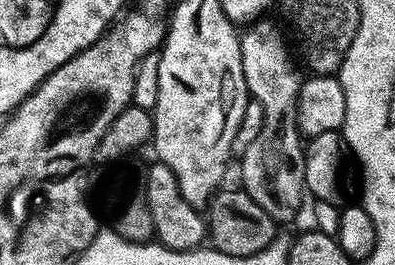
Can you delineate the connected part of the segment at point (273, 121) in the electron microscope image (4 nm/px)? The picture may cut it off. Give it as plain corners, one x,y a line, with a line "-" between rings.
254,24
241,35
240,63
249,94
264,109
261,133
239,157
241,187
274,222
293,220
305,198
305,153
297,126
297,97
301,79
289,61
280,33
271,25

